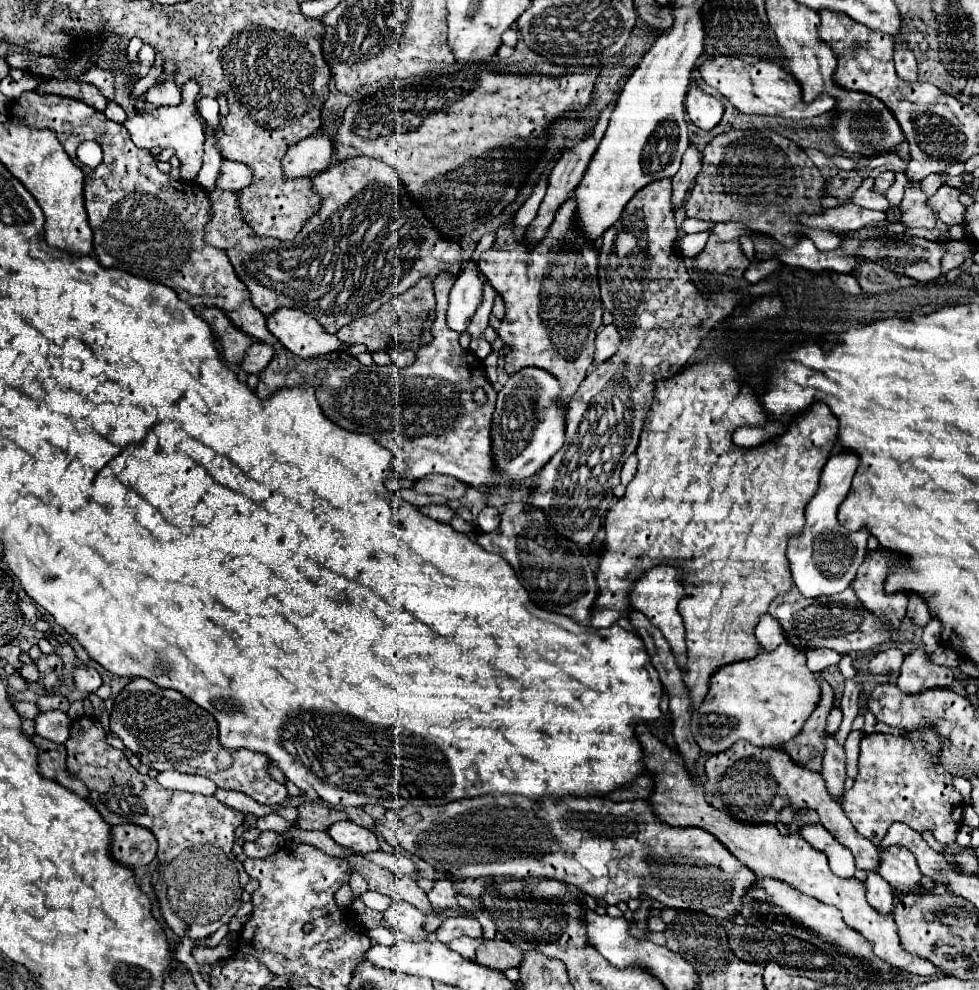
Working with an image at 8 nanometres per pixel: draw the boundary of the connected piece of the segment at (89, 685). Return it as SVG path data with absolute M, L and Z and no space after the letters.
M82 664L74 670L74 682L76 682L78 690L82 690L82 692L96 692L102 684L102 678L96 672L96 668L92 668L88 664Z

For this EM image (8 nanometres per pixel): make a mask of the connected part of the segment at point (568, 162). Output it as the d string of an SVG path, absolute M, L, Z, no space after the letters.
M608 104L608 106L600 112L600 118L596 120L594 128L592 128L584 138L576 140L574 146L572 146L570 150L566 150L566 152L562 154L562 158L556 162L556 166L554 166L554 170L552 170L552 174L550 174L550 178L548 178L548 192L546 192L542 204L540 204L538 216L532 220L528 232L526 232L530 244L536 244L538 240L542 240L542 236L546 234L548 226L550 226L552 220L554 220L554 212L558 210L558 206L560 206L560 204L570 196L570 192L580 184L580 180L582 180L582 176L584 176L584 172L586 172L586 168L588 168L588 162L590 162L592 154L596 152L596 148L598 148L598 144L600 144L600 140L602 140L602 136L604 136L604 130L606 130L606 126L608 126L610 114L612 114L612 104Z

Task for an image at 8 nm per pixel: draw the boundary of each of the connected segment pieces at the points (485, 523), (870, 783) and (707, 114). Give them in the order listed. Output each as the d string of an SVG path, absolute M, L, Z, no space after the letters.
M486 506L480 514L478 514L478 528L482 532L494 532L498 530L498 524L500 524L500 512L496 508L490 508Z
M914 728L904 736L866 734L860 742L858 778L848 790L848 800L846 794L842 798L842 810L856 832L878 846L892 822L904 822L916 832L932 830L938 842L954 844L962 826L962 796L952 786L954 776L942 768L940 752L942 736L934 728Z
M692 80L686 94L686 112L698 128L712 130L720 122L724 108L718 102L718 98L714 98L712 94L706 94L700 88L700 84Z

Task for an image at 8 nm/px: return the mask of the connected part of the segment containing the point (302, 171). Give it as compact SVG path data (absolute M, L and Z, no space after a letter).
M310 134L304 140L290 144L286 156L282 158L284 174L288 178L316 176L326 170L334 160L334 140L330 134Z

